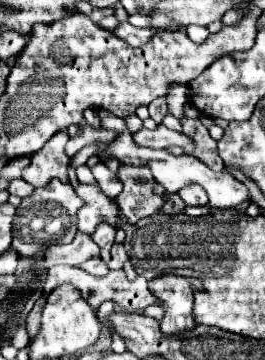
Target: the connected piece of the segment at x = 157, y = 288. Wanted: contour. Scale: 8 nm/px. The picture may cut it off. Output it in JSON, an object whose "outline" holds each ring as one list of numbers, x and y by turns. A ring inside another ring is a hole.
{"outline":[[157,276,149,282,149,290,161,300,165,310,159,320,161,332,165,336,181,334,185,330,195,328,193,316,193,292,201,288,201,280,185,278,185,276]]}

